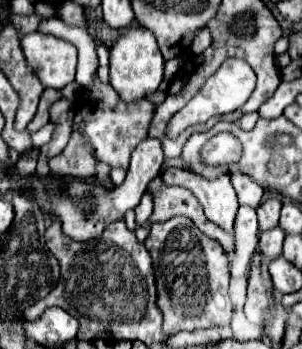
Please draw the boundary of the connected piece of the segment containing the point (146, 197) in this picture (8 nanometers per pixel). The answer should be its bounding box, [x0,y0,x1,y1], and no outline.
[135,190,153,226]

